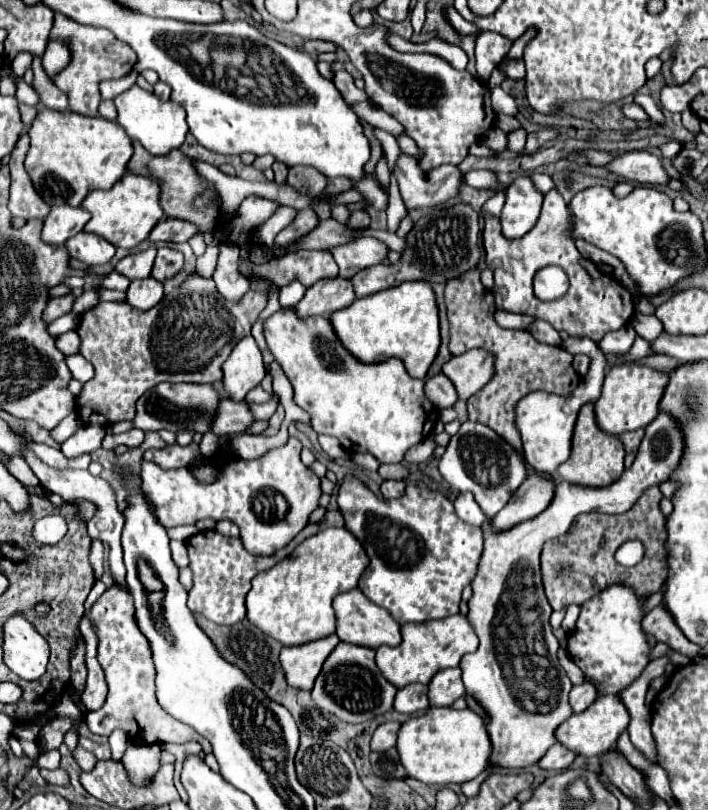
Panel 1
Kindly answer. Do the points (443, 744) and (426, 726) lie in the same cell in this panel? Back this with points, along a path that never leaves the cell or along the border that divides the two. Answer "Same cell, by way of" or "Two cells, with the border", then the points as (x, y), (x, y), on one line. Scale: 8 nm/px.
Same cell, by way of (431, 739)

